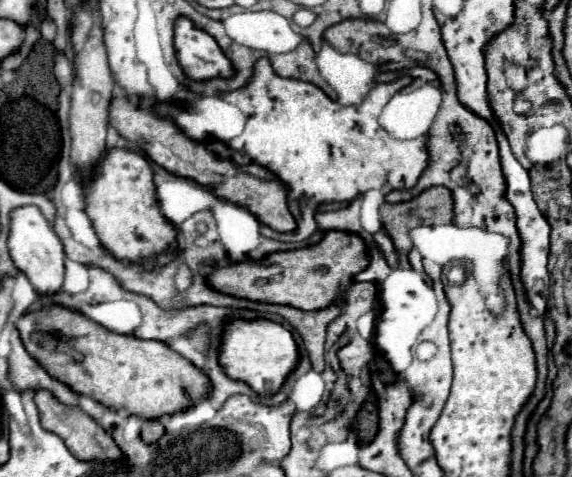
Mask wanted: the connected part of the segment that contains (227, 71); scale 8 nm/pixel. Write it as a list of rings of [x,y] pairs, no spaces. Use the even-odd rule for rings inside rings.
[[[184,16],[174,22],[174,50],[178,64],[190,80],[206,82],[216,76],[234,76],[234,66],[224,56],[218,42]]]

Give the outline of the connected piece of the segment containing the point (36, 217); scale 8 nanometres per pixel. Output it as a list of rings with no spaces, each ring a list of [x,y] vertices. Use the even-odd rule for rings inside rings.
[[[24,206],[24,208],[18,208],[12,212],[8,248],[10,248],[16,268],[28,276],[30,284],[38,290],[38,294],[54,296],[62,290],[66,252],[64,252],[60,238],[54,232],[52,224],[42,216],[42,212],[36,206]]]

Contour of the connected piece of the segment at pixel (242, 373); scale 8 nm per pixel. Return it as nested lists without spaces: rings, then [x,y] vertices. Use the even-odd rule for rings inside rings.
[[[232,318],[224,324],[218,346],[218,364],[222,366],[226,376],[246,382],[258,396],[270,398],[272,394],[280,392],[290,372],[298,366],[298,360],[300,352],[296,340],[292,338],[292,332],[276,322],[270,322],[266,318]]]

